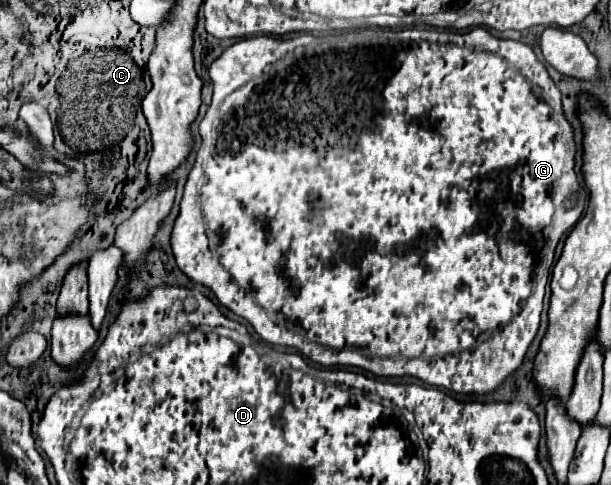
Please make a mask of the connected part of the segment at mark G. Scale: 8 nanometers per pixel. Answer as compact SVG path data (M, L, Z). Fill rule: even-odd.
M405 28L401 32L383 32L383 30L361 30L361 32L345 32L335 36L313 36L313 34L297 34L293 38L273 38L273 36L253 36L229 46L209 68L209 78L213 82L213 102L205 120L201 122L201 148L197 150L197 160L193 170L189 172L189 180L185 184L183 200L179 206L179 216L173 224L171 248L177 260L177 266L193 280L203 286L209 286L217 300L233 310L237 316L251 322L255 332L279 346L297 348L305 358L321 364L321 366L357 366L375 376L415 376L427 384L459 392L459 394L487 394L495 390L521 362L523 356L533 342L539 330L539 316L543 308L543 294L549 276L549 268L553 264L555 246L559 238L571 230L583 216L587 204L587 190L581 188L579 179L574 171L575 148L571 138L571 126L563 116L561 110L561 92L557 90L555 82L547 74L547 68L537 60L531 46L515 40L503 40L489 34L485 28L473 28L463 34L455 32L439 32L439 30L419 30L419 28ZM205 122L211 122L209 130L205 132Z

